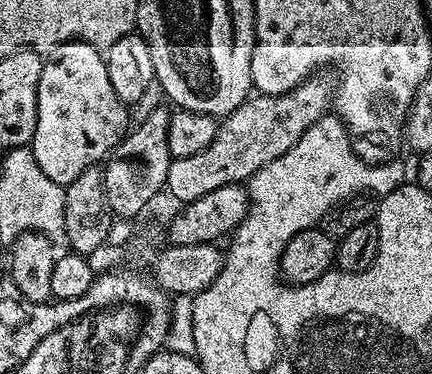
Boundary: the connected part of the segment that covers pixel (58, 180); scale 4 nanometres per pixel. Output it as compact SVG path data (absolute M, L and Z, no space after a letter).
M64 42L56 46L43 61L43 76L39 76L39 92L37 93L37 123L31 149L39 168L43 168L43 176L51 176L55 184L67 187L88 166L98 165L108 159L113 149L121 143L131 126L131 114L126 103L115 96L115 88L111 88L111 76L107 76L105 55L89 42Z

